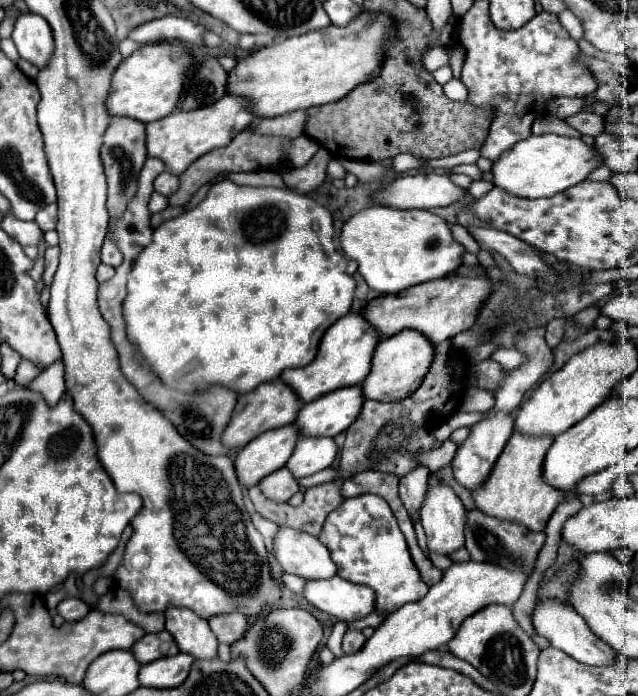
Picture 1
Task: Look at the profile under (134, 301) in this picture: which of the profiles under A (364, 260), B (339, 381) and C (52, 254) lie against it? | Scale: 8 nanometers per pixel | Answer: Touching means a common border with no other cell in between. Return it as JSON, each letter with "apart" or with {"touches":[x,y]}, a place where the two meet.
{"A":{"touches":[343,253]},"B":{"touches":[317,349]},"C":"apart"}

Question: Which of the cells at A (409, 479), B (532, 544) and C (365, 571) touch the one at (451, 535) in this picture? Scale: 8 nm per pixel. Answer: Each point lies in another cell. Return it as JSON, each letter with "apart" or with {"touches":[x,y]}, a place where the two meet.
{"A":{"touches":[423,501]},"B":{"touches":[464,528]},"C":"apart"}

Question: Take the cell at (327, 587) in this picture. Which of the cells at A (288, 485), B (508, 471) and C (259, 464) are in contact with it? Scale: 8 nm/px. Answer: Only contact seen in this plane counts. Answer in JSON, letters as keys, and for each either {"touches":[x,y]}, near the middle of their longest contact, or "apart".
{"A":"apart","B":"apart","C":"apart"}

